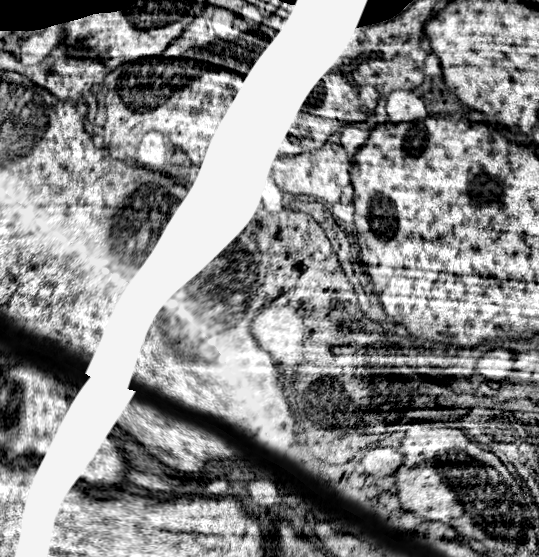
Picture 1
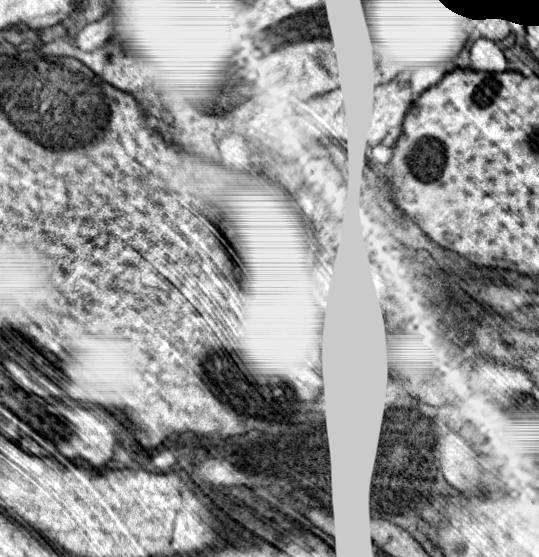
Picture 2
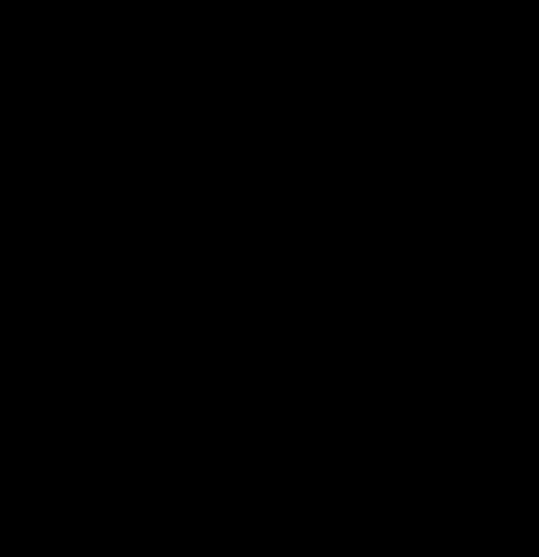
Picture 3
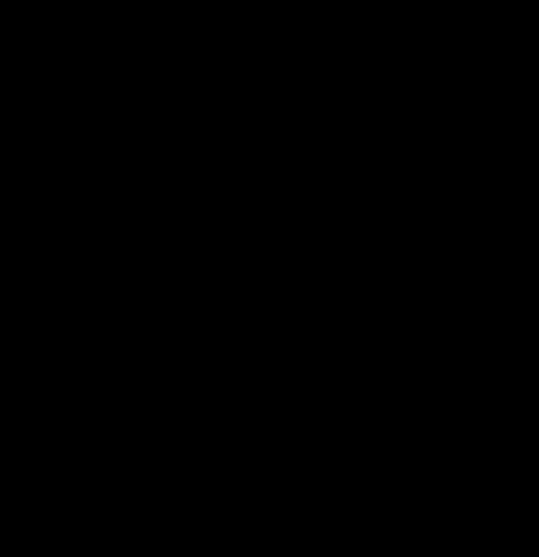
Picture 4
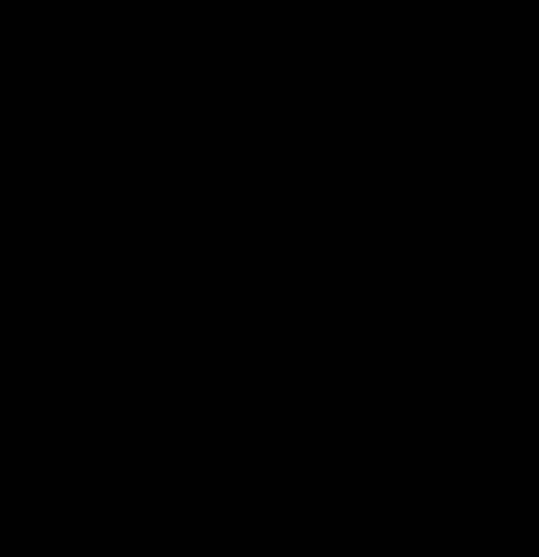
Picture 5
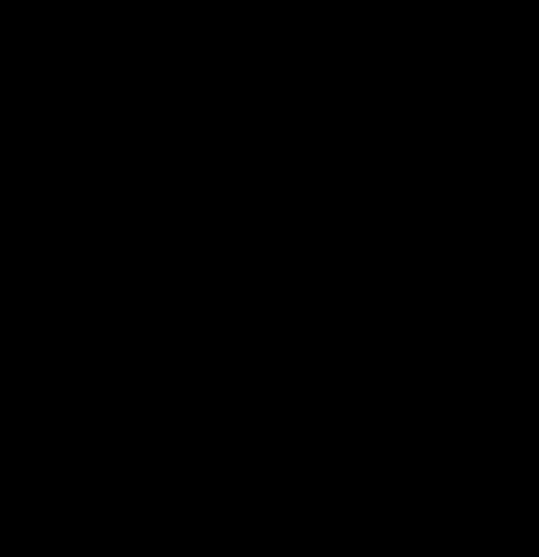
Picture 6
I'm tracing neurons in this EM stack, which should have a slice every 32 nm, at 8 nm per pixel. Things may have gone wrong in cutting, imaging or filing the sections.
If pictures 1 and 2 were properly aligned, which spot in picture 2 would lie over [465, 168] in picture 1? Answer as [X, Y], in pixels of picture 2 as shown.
[530, 122]

